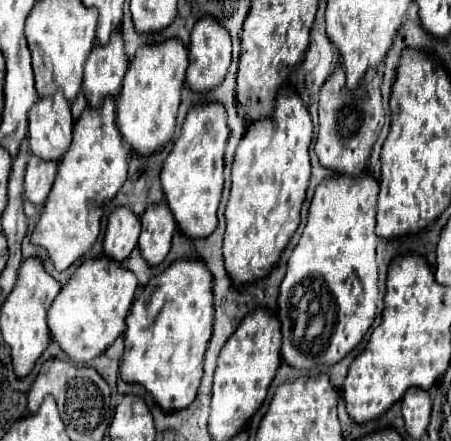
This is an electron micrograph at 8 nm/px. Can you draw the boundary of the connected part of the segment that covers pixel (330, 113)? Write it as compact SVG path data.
M339 66L323 84L319 92L319 132L315 140L315 152L325 168L349 176L359 176L365 172L367 158L385 122L385 110L379 86L381 86L379 70L369 68L369 72L361 82L361 88L347 90L343 66Z

